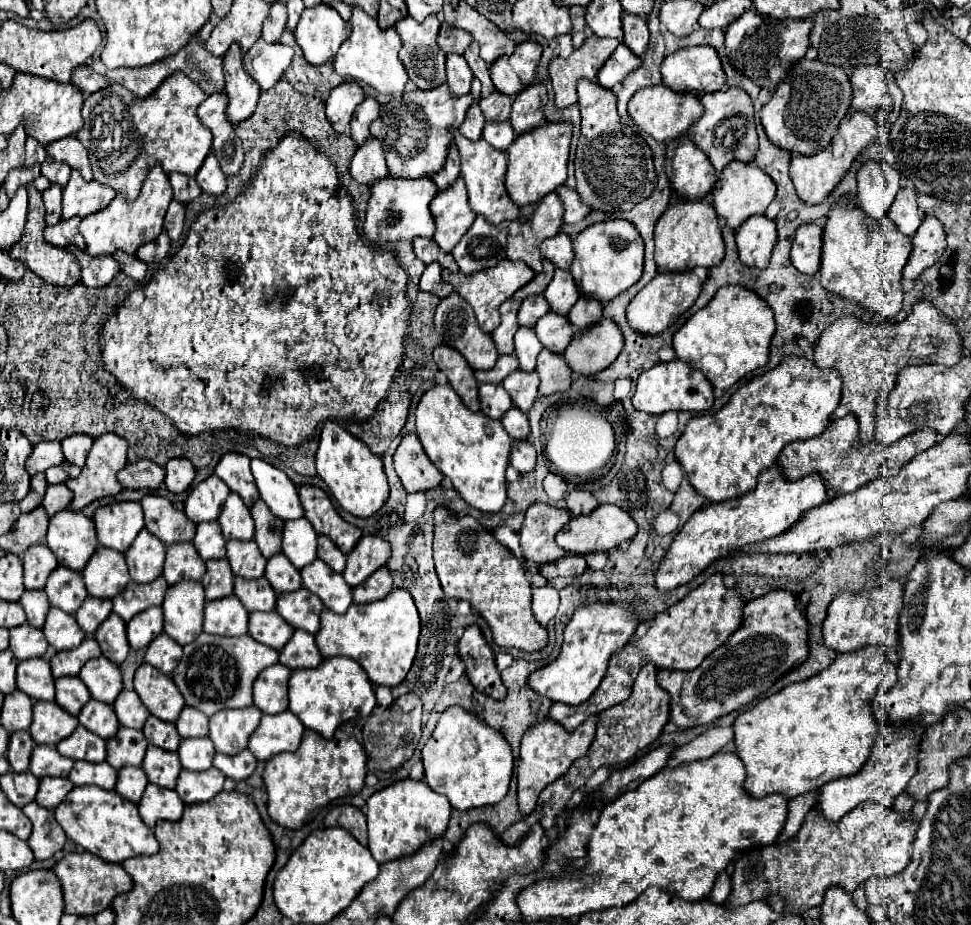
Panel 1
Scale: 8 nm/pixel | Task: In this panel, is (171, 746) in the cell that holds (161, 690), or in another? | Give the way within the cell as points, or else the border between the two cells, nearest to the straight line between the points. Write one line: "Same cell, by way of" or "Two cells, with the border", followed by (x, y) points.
Two cells, with the border (151, 715), (155, 716), (157, 719), (160, 720), (175, 723)

